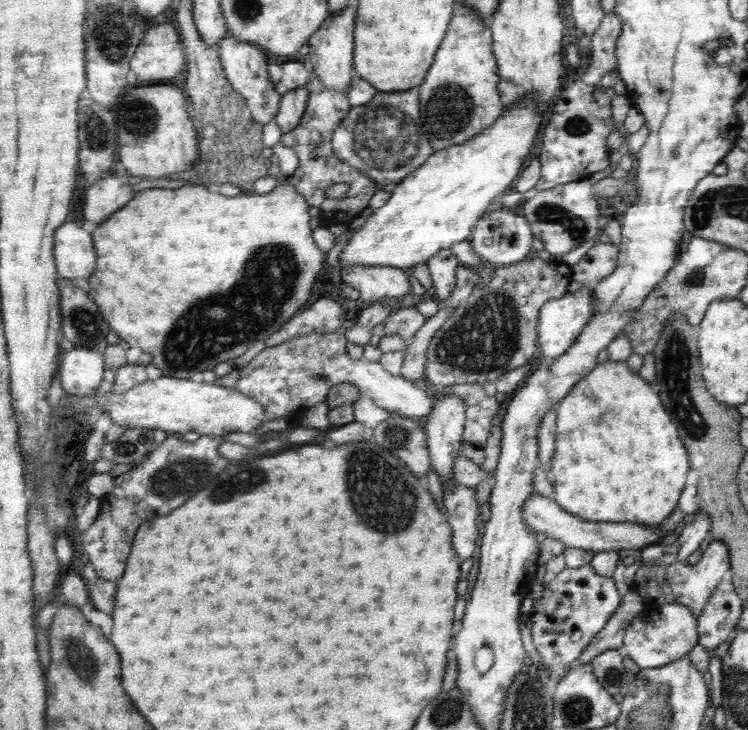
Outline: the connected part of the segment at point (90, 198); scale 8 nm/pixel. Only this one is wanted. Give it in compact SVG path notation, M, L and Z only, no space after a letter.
M116 174L95 182L87 191L84 215L94 224L104 224L134 200L136 188Z

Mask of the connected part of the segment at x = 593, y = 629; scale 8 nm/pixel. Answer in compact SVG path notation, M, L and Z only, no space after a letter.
M590 564L578 568L566 567L545 587L542 597L529 612L532 639L551 685L558 684L580 659L596 634L606 626L610 616L620 606L621 598L613 578L598 574Z

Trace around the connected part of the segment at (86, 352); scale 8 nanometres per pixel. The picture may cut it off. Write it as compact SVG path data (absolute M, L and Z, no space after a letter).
M74 346L62 356L62 366L58 376L68 395L80 398L95 398L100 394L100 386L106 376L104 355L86 346Z

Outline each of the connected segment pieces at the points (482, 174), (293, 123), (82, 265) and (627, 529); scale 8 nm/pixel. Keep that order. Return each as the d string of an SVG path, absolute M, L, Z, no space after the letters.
M522 98L506 114L466 145L436 151L417 173L397 185L386 207L372 214L354 233L341 254L341 271L354 266L413 268L427 264L441 250L467 241L490 202L518 176L522 162L534 146L540 116L532 100Z
M308 85L296 90L284 90L284 98L282 98L281 109L276 120L283 135L296 130L302 122L309 105L310 93Z
M70 221L57 233L57 264L61 277L89 286L98 270L95 235Z
M536 491L530 493L530 500L525 504L523 516L534 530L546 534L546 538L560 540L565 548L582 548L582 550L590 550L593 553L631 548L641 550L650 544L659 544L664 538L662 536L664 532L662 532L660 526L634 524L634 522L590 522L582 520L582 518L562 510L562 507L558 506L553 498L544 497Z

